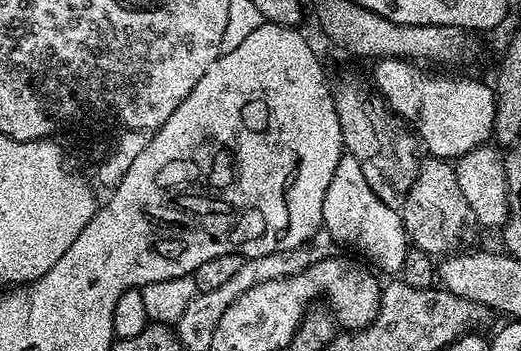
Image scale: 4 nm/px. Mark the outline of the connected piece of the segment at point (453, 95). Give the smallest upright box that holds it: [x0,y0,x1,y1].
[373,58,496,158]

